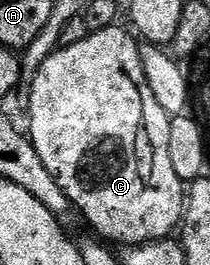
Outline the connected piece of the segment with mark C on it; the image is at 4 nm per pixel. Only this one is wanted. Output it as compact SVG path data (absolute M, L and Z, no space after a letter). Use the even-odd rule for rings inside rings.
M121 26L105 28L83 35L83 40L66 49L55 50L33 73L30 84L28 135L40 162L56 178L71 205L77 211L79 208L83 218L99 232L97 235L117 246L167 239L173 233L170 231L181 225L184 215L184 181L172 170L168 155L171 117L152 96L141 66L139 41L127 32Z

